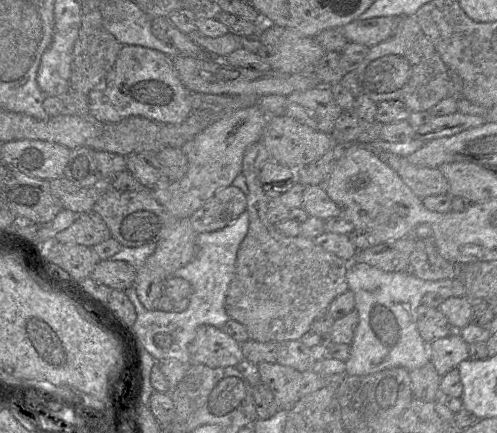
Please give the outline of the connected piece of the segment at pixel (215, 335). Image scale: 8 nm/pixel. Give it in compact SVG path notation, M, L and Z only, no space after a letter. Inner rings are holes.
M207 324L197 327L193 340L188 344L188 354L192 364L204 364L210 368L236 367L244 359L240 343L221 328Z

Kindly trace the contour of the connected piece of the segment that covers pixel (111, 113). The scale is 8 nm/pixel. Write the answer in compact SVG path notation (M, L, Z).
M138 45L122 46L106 76L88 95L89 117L97 123L118 123L131 116L179 124L192 113L190 92L179 79L172 57Z

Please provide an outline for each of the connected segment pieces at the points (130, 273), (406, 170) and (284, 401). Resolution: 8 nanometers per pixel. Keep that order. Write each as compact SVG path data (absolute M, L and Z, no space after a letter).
M103 260L89 277L112 290L124 291L133 286L136 275L137 270L125 261Z
M392 153L379 155L418 198L449 194L448 182L437 168L418 167L410 164L406 157Z
M275 363L257 365L261 383L269 386L279 409L291 410L299 398L301 373L292 367Z

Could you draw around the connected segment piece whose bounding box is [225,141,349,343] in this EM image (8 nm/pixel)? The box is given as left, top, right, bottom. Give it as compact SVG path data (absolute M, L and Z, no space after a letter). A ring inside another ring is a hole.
M260 141L249 146L244 153L241 173L248 187L246 211L249 227L237 251L225 311L230 319L246 328L250 339L280 343L300 340L311 331L315 319L328 313L330 303L349 289L346 280L349 263L324 250L313 239L280 233L269 221L268 198L259 180L260 169L268 160L269 153Z

